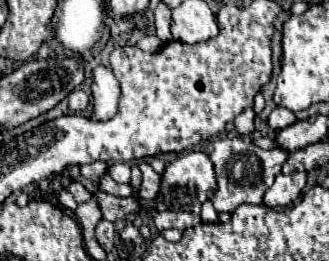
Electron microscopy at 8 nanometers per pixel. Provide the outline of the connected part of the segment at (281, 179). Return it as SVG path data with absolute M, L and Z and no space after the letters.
M292 173L292 175L278 175L274 185L264 193L264 205L268 207L286 207L296 201L306 185L306 173Z

